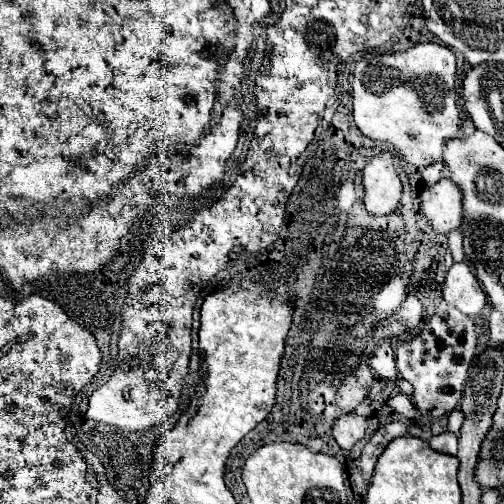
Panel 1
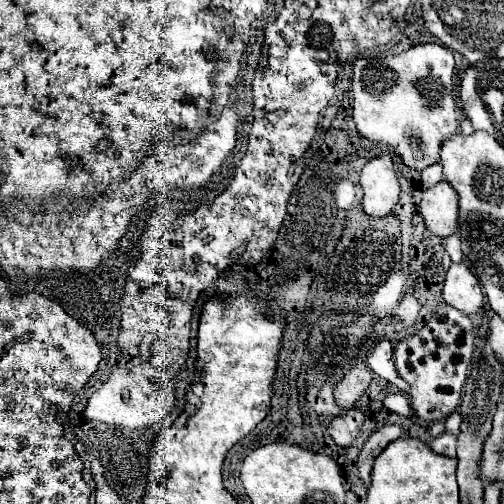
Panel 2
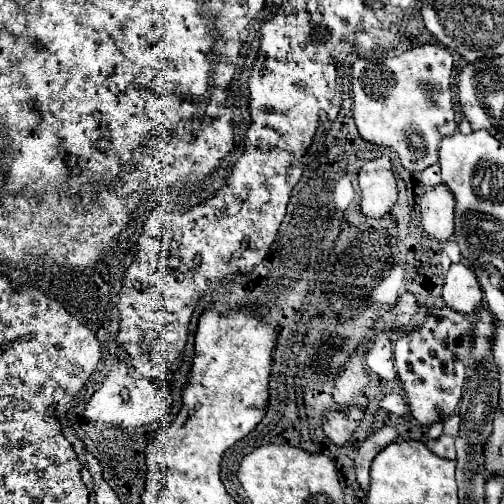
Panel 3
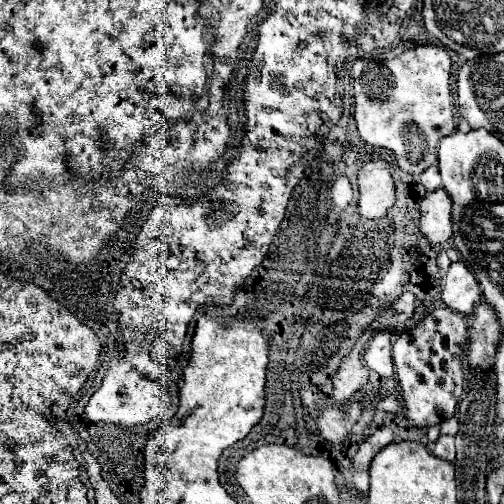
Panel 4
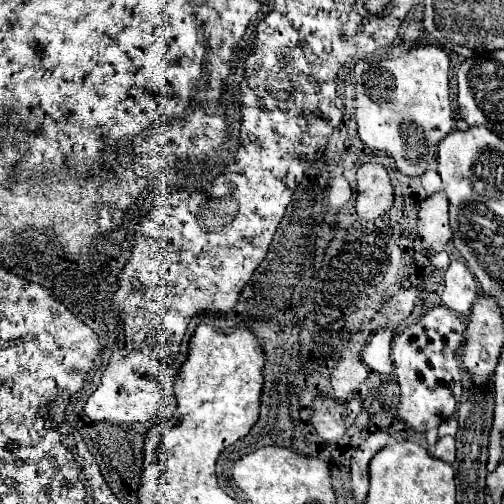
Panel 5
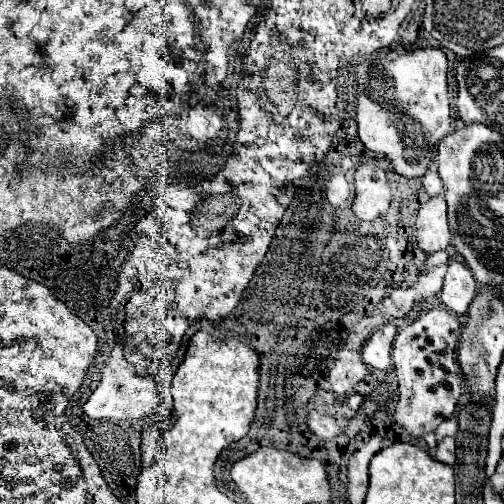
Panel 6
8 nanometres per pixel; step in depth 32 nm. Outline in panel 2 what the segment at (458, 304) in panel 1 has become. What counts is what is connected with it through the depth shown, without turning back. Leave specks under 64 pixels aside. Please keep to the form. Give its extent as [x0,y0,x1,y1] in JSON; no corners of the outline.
[442,264,484,316]

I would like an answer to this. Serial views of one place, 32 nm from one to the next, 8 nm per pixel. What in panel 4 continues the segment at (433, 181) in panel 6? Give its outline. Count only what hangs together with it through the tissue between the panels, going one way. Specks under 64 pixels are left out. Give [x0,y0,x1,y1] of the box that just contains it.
[420,166,442,192]

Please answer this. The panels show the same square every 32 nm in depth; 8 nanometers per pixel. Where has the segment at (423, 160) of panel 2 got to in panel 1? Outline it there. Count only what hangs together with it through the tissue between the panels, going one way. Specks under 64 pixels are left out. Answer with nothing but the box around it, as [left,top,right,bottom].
[352,42,460,168]

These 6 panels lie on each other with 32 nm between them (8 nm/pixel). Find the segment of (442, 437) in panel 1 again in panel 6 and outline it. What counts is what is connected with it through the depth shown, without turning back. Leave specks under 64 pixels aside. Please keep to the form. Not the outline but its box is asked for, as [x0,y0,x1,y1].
[432,438,456,466]

